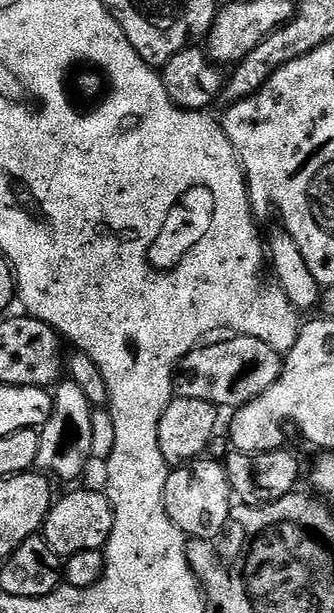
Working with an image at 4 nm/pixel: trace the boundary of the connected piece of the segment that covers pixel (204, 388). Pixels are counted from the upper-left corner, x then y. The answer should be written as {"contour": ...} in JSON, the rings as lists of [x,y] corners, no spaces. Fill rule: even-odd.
{"contour":[[[233,335],[230,341],[202,344],[192,349],[177,367],[175,393],[177,397],[203,399],[222,410],[236,411],[251,399],[263,395],[281,374],[282,354],[275,352],[263,339]],[[225,408],[225,409],[224,409]]]}

